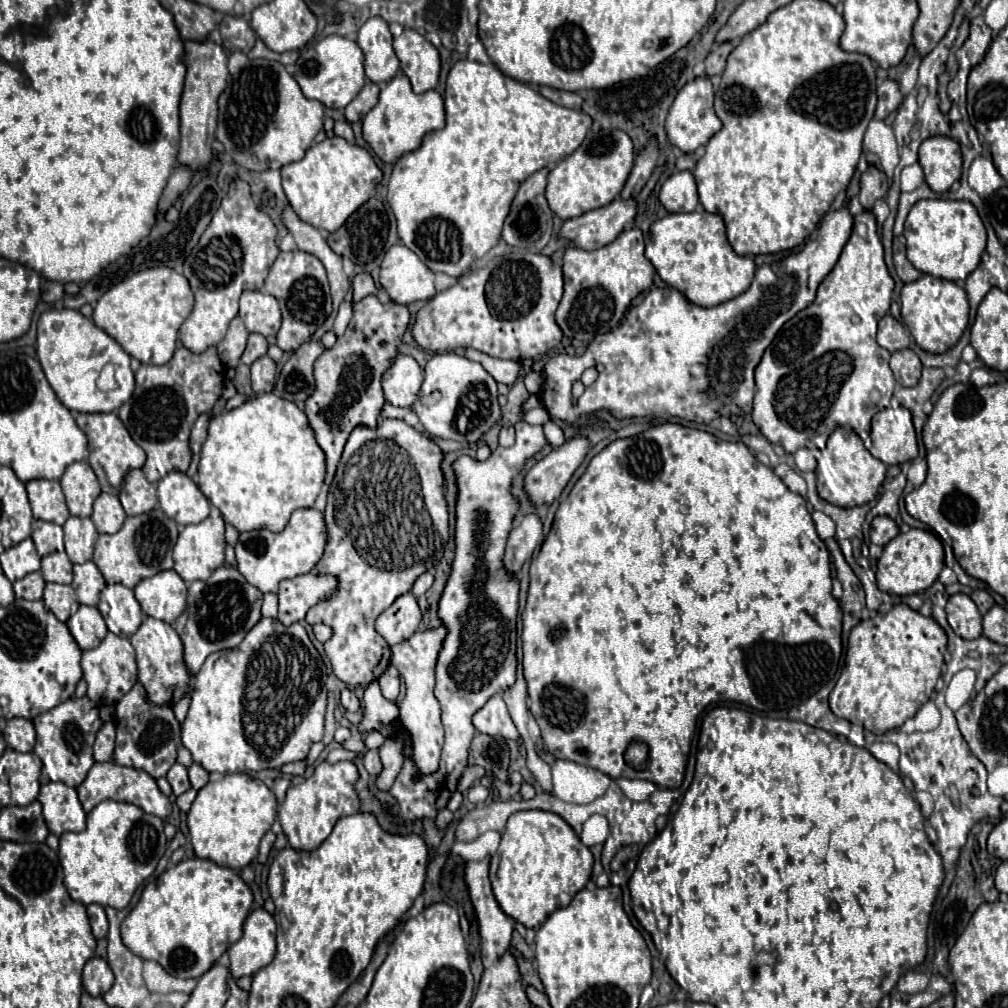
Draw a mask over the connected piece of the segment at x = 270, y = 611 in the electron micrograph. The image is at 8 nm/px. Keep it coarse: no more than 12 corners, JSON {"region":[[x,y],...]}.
{"region":[[264,594],[262,616],[276,618],[278,596]]}

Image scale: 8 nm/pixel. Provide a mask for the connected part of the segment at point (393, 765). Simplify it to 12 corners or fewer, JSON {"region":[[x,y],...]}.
{"region":[[404,730],[378,748],[384,768],[376,788],[388,790],[404,764]]}

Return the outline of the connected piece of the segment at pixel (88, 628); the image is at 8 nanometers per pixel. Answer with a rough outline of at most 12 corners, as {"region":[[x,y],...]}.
{"region":[[80,606],[66,624],[82,650],[108,634],[94,606]]}

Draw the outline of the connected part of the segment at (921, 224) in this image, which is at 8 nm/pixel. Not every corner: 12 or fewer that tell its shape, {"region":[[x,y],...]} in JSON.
{"region":[[918,200],[904,224],[908,260],[964,280],[986,250],[966,200]]}

